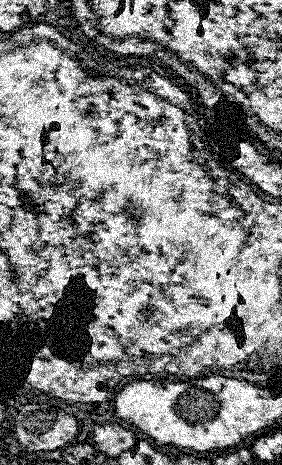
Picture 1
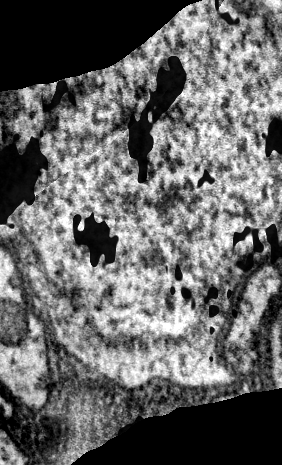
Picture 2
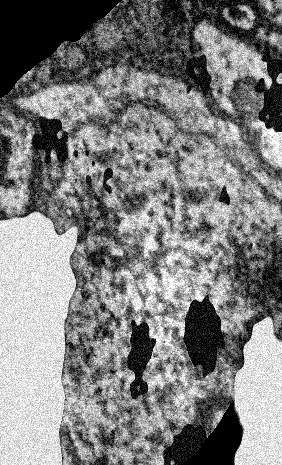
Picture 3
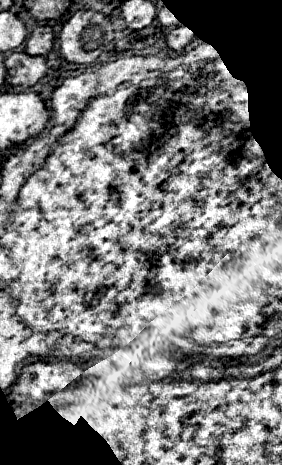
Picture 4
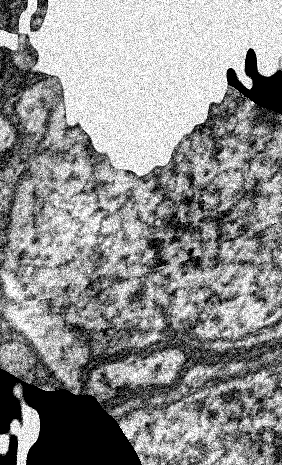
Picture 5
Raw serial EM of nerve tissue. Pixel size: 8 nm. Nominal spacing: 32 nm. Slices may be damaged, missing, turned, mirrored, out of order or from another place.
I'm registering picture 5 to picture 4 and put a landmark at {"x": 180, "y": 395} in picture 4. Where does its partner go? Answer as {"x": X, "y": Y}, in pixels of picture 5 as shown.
{"x": 225, "y": 393}

